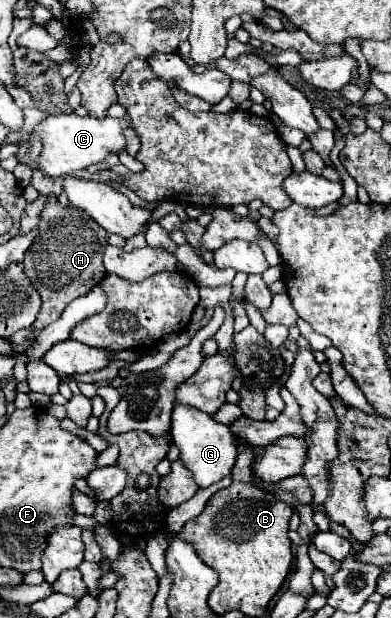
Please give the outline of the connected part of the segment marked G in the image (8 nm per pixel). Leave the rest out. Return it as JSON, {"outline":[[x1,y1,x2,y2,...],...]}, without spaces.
{"outline":[[176,403,172,409,172,419,170,419,170,437,172,443,180,449,182,461,190,467,194,473,194,481,198,483,200,489,220,481,224,475,228,475,236,463,236,451,234,451,234,437,230,435,230,427,214,421,212,415,190,407]]}

